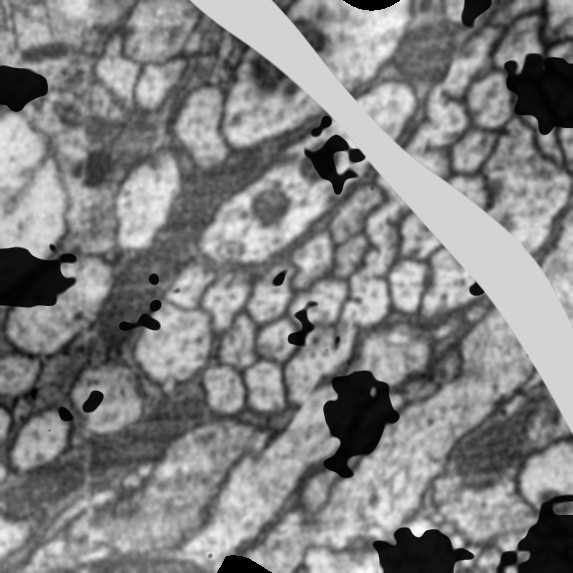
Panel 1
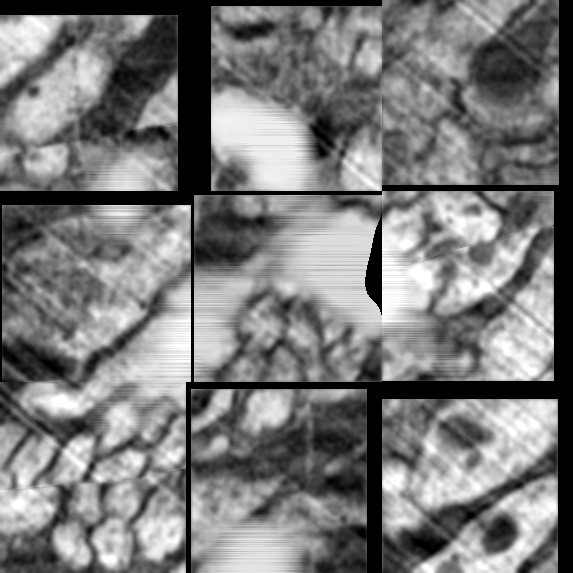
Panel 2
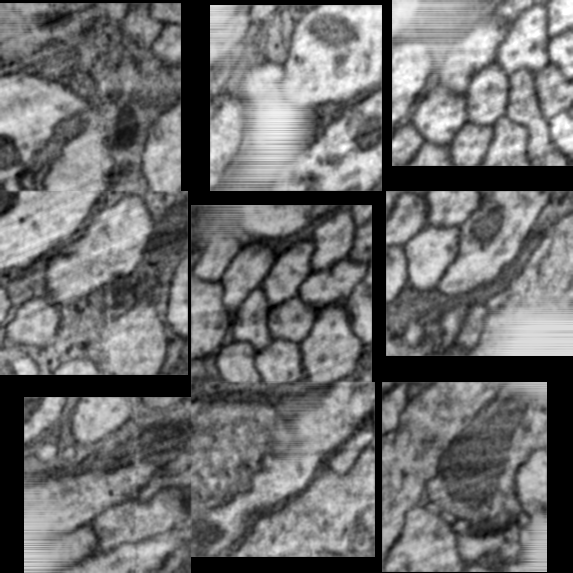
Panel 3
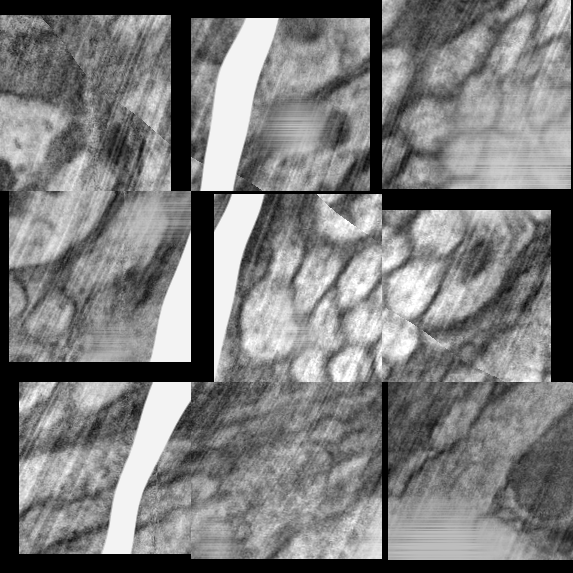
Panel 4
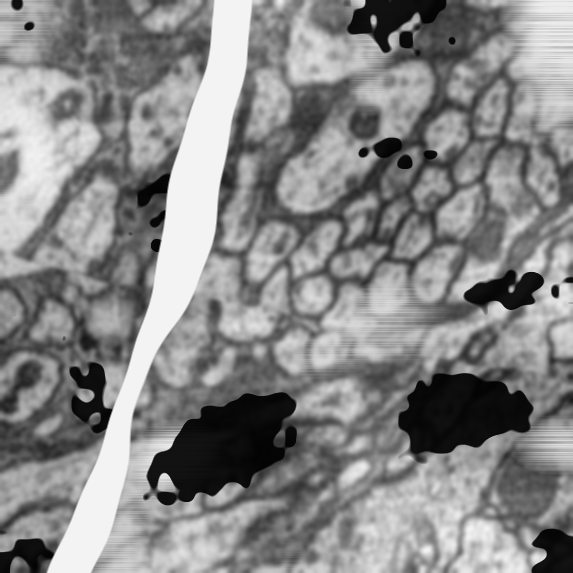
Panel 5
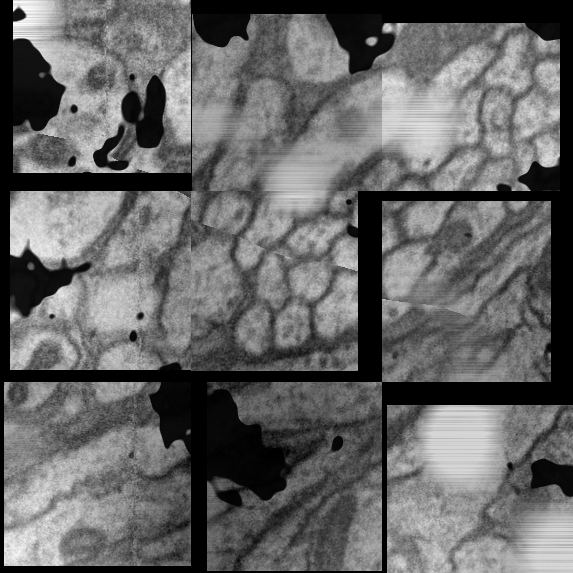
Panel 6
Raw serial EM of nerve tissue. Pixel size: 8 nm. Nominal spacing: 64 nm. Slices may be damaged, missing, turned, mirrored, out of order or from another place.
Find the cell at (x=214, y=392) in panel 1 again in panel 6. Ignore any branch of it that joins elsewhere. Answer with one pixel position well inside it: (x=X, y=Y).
(x=253, y=331)

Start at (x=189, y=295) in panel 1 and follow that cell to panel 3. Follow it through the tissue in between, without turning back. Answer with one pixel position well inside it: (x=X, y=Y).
(x=221, y=250)

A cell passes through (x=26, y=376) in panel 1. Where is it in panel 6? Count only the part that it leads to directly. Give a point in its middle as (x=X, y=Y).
(x=63, y=297)

